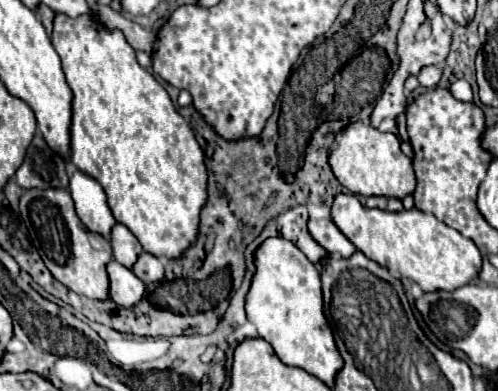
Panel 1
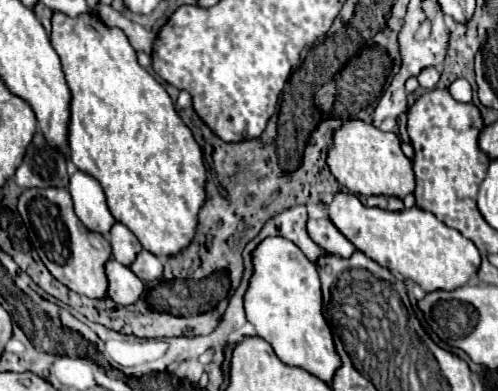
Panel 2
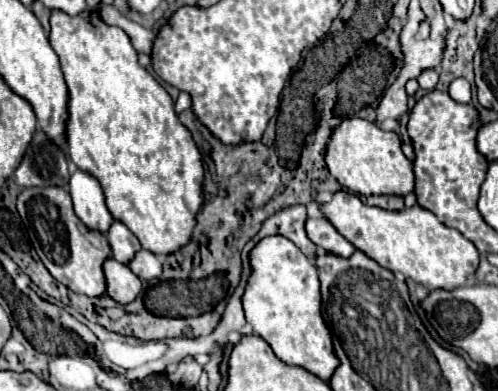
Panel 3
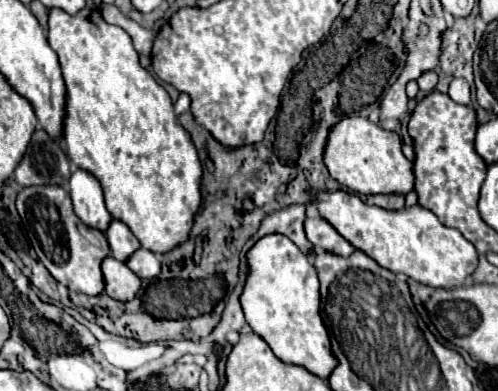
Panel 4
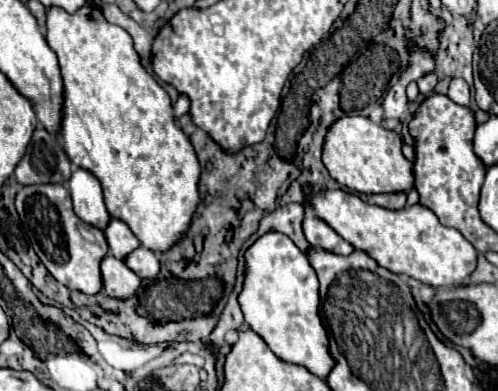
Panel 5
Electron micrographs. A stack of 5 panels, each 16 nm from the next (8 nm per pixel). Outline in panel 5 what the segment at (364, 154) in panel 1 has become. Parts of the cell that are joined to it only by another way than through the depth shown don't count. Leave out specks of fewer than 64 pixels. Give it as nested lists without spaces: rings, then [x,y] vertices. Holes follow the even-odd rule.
[[[344,116],[334,122],[326,134],[324,142],[324,166],[330,176],[358,194],[390,194],[390,192],[410,192],[414,186],[412,180],[412,162],[402,154],[402,138],[374,124],[364,116]]]

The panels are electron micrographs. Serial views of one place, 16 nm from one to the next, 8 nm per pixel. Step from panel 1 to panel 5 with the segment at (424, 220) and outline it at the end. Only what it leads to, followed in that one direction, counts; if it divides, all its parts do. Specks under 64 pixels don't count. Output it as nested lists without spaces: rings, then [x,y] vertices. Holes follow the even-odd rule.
[[[306,190],[306,194],[310,194],[310,204],[322,220],[326,220],[354,248],[364,250],[394,274],[406,274],[432,288],[454,288],[466,284],[476,268],[476,248],[456,228],[442,226],[436,214],[420,204],[402,210],[386,210],[366,204],[356,194],[344,194],[344,190]]]

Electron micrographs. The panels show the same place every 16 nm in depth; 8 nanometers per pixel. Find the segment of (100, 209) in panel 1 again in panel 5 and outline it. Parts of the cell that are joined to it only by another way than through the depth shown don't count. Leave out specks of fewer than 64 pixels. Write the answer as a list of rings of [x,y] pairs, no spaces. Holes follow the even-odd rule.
[[[78,168],[76,172],[72,172],[72,178],[68,180],[68,188],[70,188],[76,216],[98,230],[106,230],[110,222],[110,214],[104,206],[102,188],[96,176]]]

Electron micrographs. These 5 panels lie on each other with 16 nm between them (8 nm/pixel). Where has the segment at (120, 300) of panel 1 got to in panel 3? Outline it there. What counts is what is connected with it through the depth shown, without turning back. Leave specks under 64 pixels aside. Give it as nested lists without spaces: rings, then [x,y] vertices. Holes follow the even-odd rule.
[[[108,258],[104,262],[104,274],[108,280],[106,294],[118,304],[130,304],[140,296],[142,280],[126,264],[116,264],[116,260]]]

